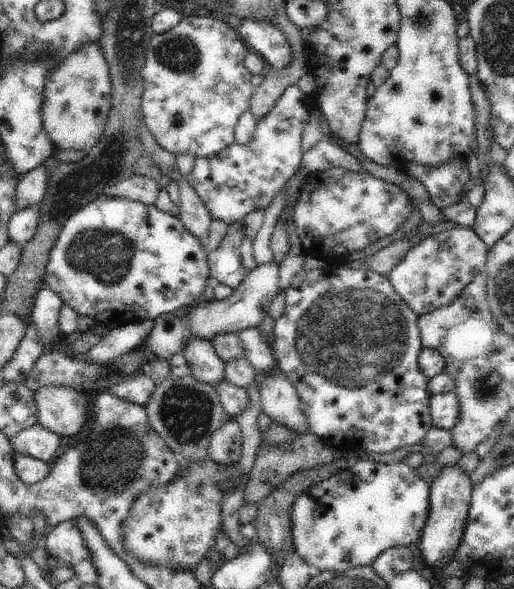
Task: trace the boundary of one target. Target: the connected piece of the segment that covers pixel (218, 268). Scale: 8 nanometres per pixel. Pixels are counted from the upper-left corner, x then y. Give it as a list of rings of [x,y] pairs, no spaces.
[[[244,223],[229,225],[222,245],[208,254],[210,276],[232,289],[237,288],[248,273],[243,267],[239,251],[239,246],[244,238]]]

